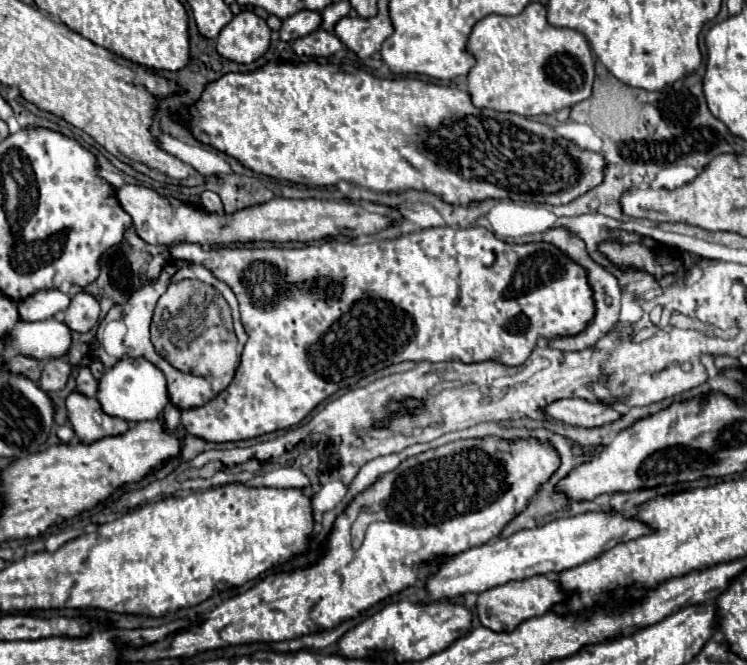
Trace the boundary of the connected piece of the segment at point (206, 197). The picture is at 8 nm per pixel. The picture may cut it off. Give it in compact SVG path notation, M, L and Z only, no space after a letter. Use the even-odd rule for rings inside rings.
M210 190L202 192L202 206L204 206L208 212L216 212L216 214L224 212L222 202L220 202L220 196L218 196L216 192L210 192Z

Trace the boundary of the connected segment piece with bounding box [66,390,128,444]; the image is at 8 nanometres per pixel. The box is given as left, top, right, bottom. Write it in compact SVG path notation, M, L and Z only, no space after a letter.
M74 390L66 398L66 408L68 408L68 418L72 422L72 428L74 428L76 436L80 438L80 442L84 442L84 444L92 444L104 436L122 434L128 430L128 424L124 420L110 418L110 416L104 418L104 424L96 424L92 420L92 410L98 408L98 400L88 398L88 396L80 394L78 390Z

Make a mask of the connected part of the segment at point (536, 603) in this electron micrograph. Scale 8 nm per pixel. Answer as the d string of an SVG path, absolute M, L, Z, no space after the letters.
M532 576L526 580L508 582L508 584L490 588L486 592L480 592L476 600L476 614L478 614L478 620L490 630L496 630L496 632L514 630L520 622L546 614L552 602L560 602L560 594L556 594L556 580L548 576Z

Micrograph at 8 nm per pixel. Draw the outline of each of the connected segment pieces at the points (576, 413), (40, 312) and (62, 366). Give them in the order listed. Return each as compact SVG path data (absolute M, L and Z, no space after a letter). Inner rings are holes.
M580 398L554 400L552 404L544 406L542 412L544 412L548 418L562 420L562 422L566 422L566 424L586 426L586 428L604 426L604 424L610 424L610 422L614 422L614 420L620 418L620 414L618 414L616 410L612 410L610 406L604 406L604 404L600 404L600 402L580 400Z
M40 290L18 303L18 312L24 320L46 320L56 312L66 310L70 296L60 290Z
M50 358L40 362L40 388L46 392L58 392L66 386L70 376L70 364L64 358Z

